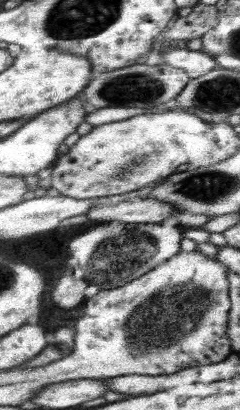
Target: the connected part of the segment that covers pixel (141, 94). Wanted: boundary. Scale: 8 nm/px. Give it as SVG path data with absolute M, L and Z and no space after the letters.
M141 62L130 68L120 68L103 73L90 80L83 89L83 93L86 97L85 103L89 104L92 109L112 107L115 104L149 109L158 103L172 101L184 89L189 80L190 78L184 70L168 66L168 64L150 67Z

